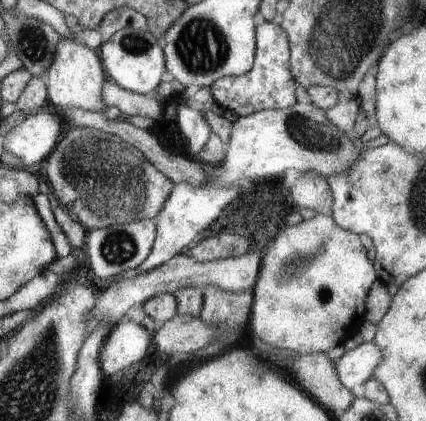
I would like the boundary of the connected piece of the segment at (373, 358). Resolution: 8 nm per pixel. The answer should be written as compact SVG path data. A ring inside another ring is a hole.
M363 342L337 360L335 372L341 384L347 384L349 388L361 386L373 378L373 372L381 364L381 360L383 350L375 342Z

